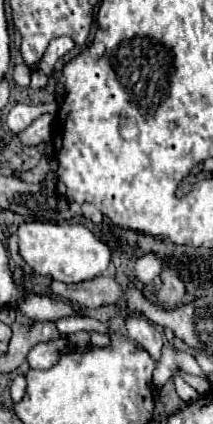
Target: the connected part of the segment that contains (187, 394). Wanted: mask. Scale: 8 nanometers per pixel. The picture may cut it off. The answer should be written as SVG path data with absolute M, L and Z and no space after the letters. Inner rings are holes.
M175 382L175 390L183 402L193 402L197 398L197 392L193 388L189 388L185 382Z

